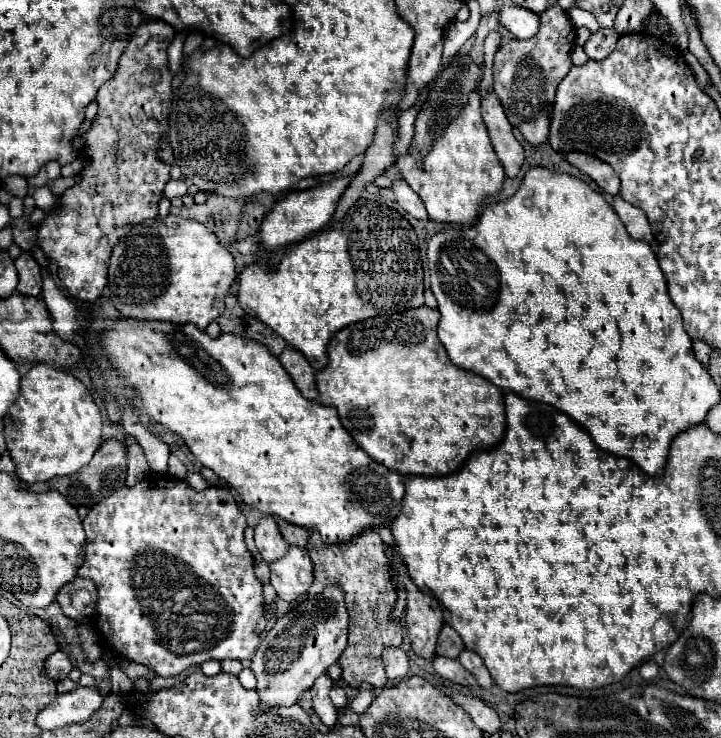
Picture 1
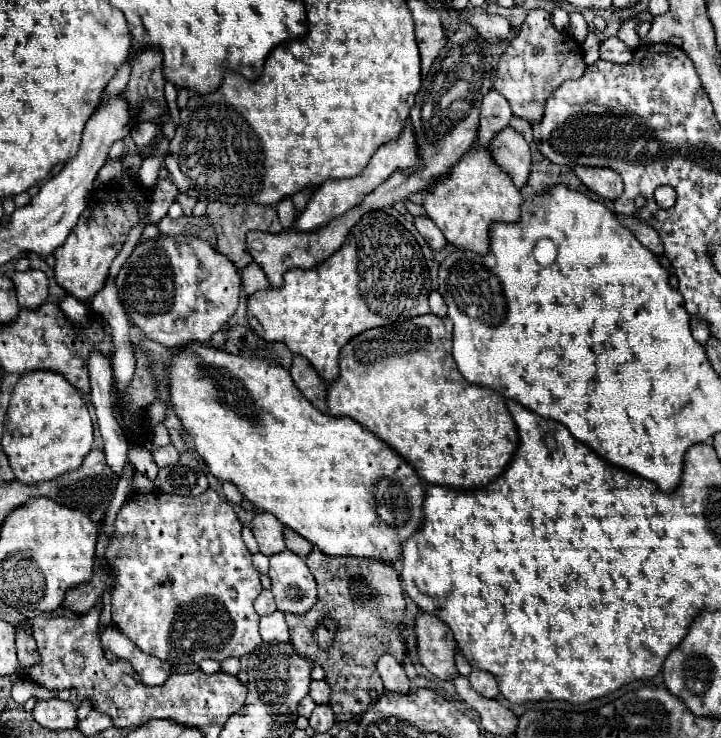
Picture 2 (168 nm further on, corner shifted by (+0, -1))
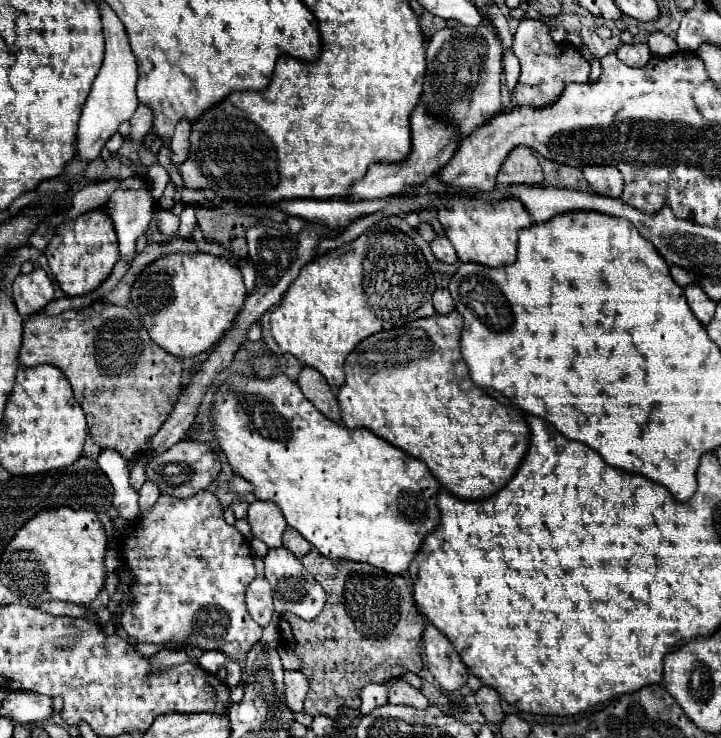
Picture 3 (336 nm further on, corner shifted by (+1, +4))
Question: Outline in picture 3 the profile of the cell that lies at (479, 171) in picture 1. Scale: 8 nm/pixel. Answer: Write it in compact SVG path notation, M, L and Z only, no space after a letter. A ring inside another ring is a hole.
M452 198L452 208L440 210L438 220L444 226L448 240L456 248L460 262L480 262L490 268L516 262L518 232L534 224L524 206L520 206L520 202L516 202L514 198L508 198L508 202L492 202L492 204L480 202L476 198L472 200Z

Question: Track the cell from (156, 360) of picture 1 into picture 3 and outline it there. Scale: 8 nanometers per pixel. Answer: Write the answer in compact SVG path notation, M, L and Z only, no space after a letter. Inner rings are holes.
M236 374L228 376L228 382L230 386L216 392L214 434L232 470L254 484L256 498L278 504L286 524L300 532L326 558L366 562L390 574L408 572L424 538L440 522L436 496L442 486L430 474L428 466L368 430L348 430L328 420L304 398L298 384L284 378L284 374L268 380Z

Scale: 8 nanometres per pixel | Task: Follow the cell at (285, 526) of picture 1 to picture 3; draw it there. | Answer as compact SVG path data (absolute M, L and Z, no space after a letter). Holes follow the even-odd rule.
M286 528L286 532L284 532L284 548L288 548L296 558L302 558L310 552L310 544L306 542L306 538L302 538L292 528Z

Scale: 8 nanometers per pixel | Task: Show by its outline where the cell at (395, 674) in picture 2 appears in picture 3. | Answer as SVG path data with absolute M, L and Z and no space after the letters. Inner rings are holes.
M400 678L398 680L392 680L388 682L390 686L390 696L388 696L388 702L390 704L404 704L404 706L414 706L414 708L428 708L428 698L420 692L420 690L414 690L410 684L402 682Z

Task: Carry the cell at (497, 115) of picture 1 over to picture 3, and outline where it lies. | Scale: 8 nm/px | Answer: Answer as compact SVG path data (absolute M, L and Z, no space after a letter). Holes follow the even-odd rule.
M518 146L512 150L512 154L506 158L504 166L500 168L498 174L498 184L510 186L510 184L542 184L544 182L544 172L532 154L532 150Z

